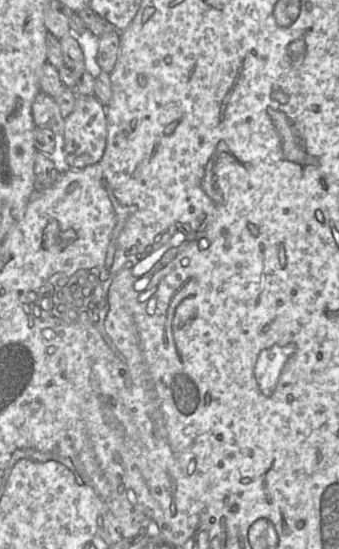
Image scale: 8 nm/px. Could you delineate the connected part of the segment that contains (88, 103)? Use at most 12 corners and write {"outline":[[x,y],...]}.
{"outline":[[78,95],[64,118],[71,169],[97,163],[107,142],[107,106]]}

